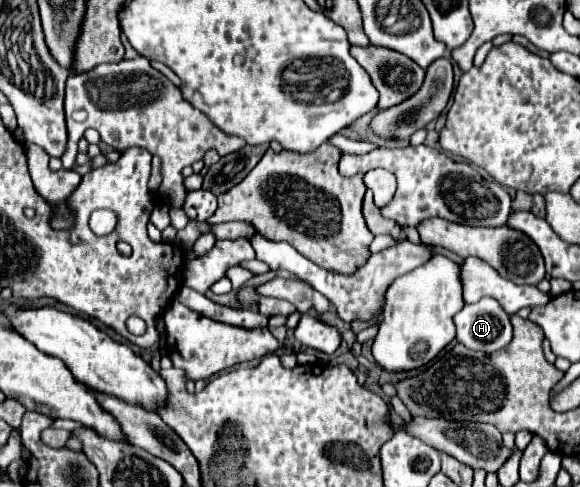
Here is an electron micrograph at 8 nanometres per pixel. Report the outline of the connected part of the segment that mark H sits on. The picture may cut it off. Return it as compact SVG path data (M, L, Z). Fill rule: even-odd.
M481 298L475 304L465 304L453 320L457 326L457 342L471 350L495 352L507 346L513 336L509 314L495 298Z

